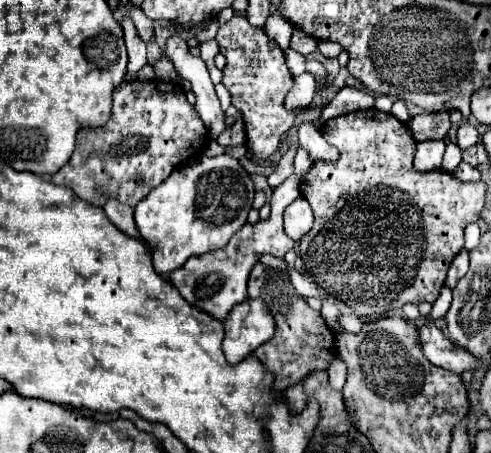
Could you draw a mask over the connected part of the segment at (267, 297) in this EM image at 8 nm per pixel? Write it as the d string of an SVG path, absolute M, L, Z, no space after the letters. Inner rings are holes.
M258 262L248 280L248 296L260 296L276 320L274 336L254 352L262 364L276 374L276 392L286 390L288 386L296 386L296 382L300 382L304 374L312 374L312 370L326 372L332 360L338 358L334 340L330 340L330 328L324 324L320 312L312 310L290 282L282 282L282 274L278 270L266 268Z

